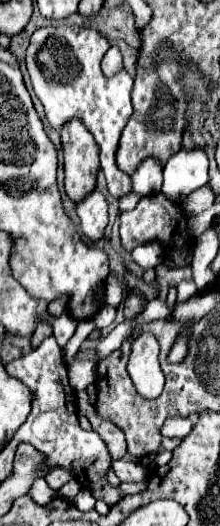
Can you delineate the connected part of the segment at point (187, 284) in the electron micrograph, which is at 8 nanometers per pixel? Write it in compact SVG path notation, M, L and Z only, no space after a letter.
M183 281L177 286L177 301L183 302L189 299L197 292L195 283L190 281Z

